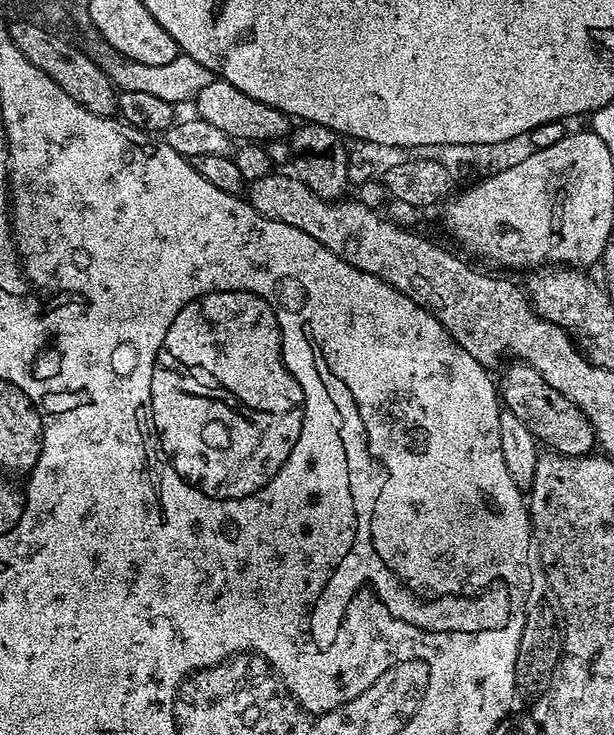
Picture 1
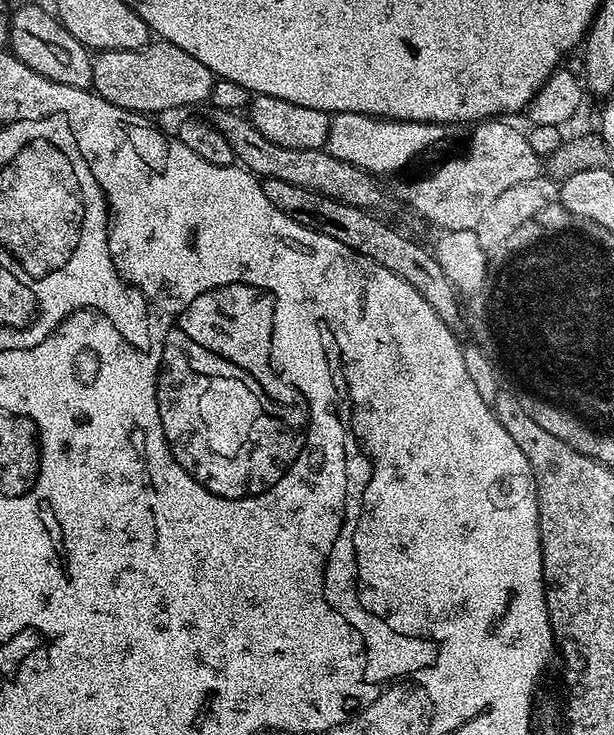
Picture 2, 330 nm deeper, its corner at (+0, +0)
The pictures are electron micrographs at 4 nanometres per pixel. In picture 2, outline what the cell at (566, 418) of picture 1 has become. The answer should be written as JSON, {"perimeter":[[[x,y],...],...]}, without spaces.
{"perimeter":[[[273,176],[267,177],[263,185],[266,198],[270,198],[270,206],[282,210],[282,214],[286,214],[294,222],[326,234],[350,246],[354,251],[361,252],[366,258],[378,262],[378,266],[393,272],[395,276],[401,276],[403,280],[410,282],[410,286],[414,286],[414,290],[418,290],[418,294],[422,294],[422,298],[426,298],[426,302],[430,302],[438,318],[442,318],[442,322],[446,322],[448,328],[459,329],[460,304],[456,301],[457,285],[446,276],[428,248],[424,249],[422,245],[415,244],[402,233],[387,228],[371,211],[344,204],[334,197],[322,196],[302,186],[290,185],[289,182],[282,182]]]}

